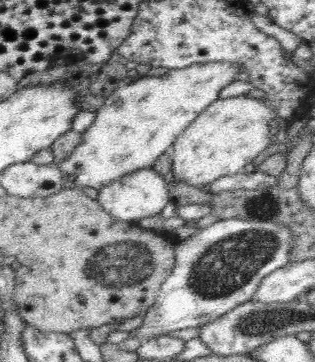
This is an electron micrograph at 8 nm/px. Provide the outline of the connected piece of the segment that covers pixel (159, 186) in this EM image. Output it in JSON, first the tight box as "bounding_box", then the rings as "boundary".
{"bounding_box":[98,167,172,224],"boundary":[[[152,167],[126,174],[119,180],[107,183],[98,190],[98,204],[115,222],[145,224],[153,216],[160,214],[167,204],[172,201],[165,177]]]}

